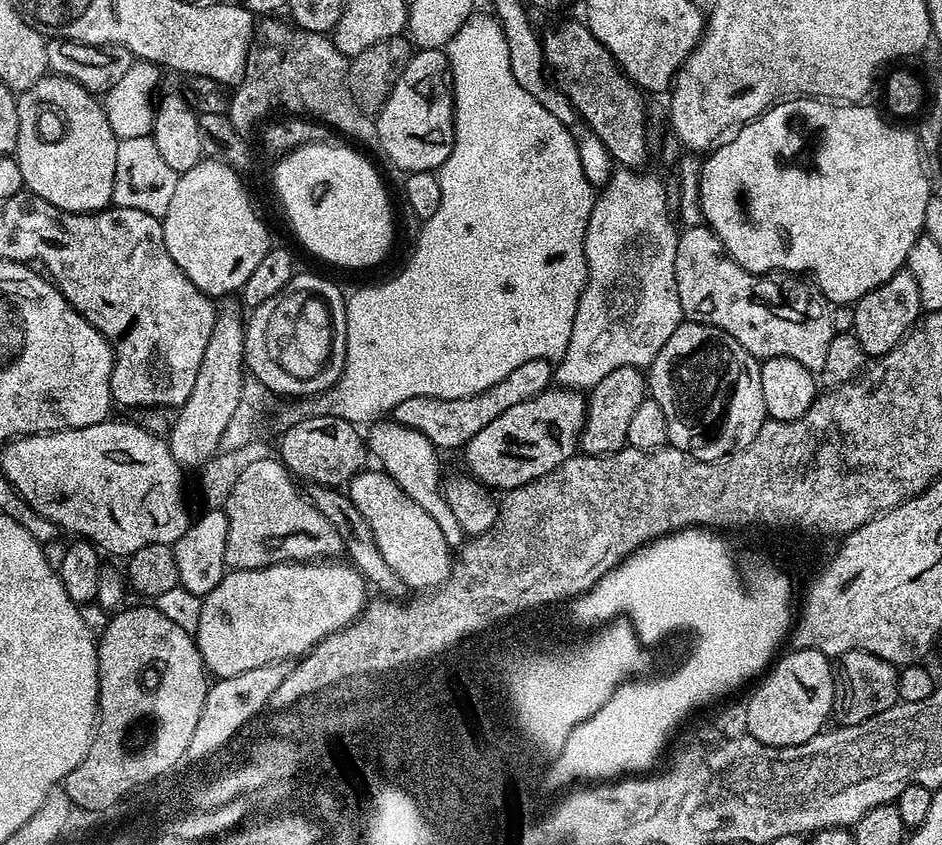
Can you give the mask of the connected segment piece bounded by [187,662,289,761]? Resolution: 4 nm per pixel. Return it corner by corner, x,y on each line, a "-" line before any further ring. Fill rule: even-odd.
284,662
258,666
254,670
246,670
242,674
219,677
209,687
206,694
206,706
202,706
202,714
198,718
198,726
194,726
194,738
188,747
187,759
200,760
211,752
219,750
223,744
228,744
236,736
236,731
247,720
252,720
265,707
269,707
274,690
282,678
286,678
289,665

